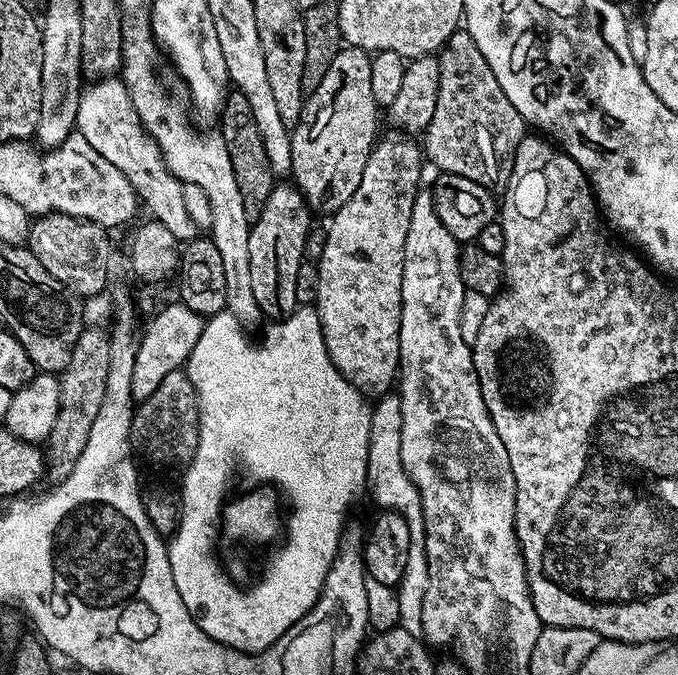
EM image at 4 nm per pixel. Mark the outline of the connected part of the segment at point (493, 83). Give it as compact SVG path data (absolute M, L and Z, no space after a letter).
M467 30L453 32L438 53L440 89L438 106L428 131L423 133L422 148L444 174L470 178L488 192L503 193L514 166L518 142L526 135L526 122L502 94L494 70L482 58L474 38Z

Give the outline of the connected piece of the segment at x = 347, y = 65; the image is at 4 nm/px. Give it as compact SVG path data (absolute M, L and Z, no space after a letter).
M341 47L330 68L312 96L304 102L300 122L291 129L292 171L295 187L304 195L313 213L334 214L362 182L362 170L378 139L374 93L370 86L372 56L363 48Z

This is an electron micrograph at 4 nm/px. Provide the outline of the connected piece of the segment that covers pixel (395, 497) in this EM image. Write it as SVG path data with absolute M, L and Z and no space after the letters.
M389 394L381 397L372 409L370 424L370 446L368 447L368 483L367 491L381 505L381 509L398 514L410 526L410 554L406 557L406 570L402 570L402 578L395 589L396 612L400 615L399 627L405 628L410 634L420 636L422 633L422 604L426 602L426 586L430 586L430 566L426 558L426 522L422 514L422 498L418 494L418 486L406 474L402 464L402 402L399 395Z

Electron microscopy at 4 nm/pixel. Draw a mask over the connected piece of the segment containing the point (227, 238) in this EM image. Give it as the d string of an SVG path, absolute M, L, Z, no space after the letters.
M147 31L144 32L136 32L133 36L131 33L122 53L122 79L128 87L130 102L134 102L134 110L144 131L160 148L170 174L186 184L202 186L202 190L206 190L210 208L214 210L210 238L214 246L218 246L226 273L227 311L236 315L241 324L251 326L262 320L262 313L258 302L254 302L254 289L250 287L250 225L246 218L246 206L242 206L242 193L234 178L234 166L230 166L230 154L226 154L226 142L219 131L196 133L192 129L183 106L174 97L168 96L156 77L154 40Z

